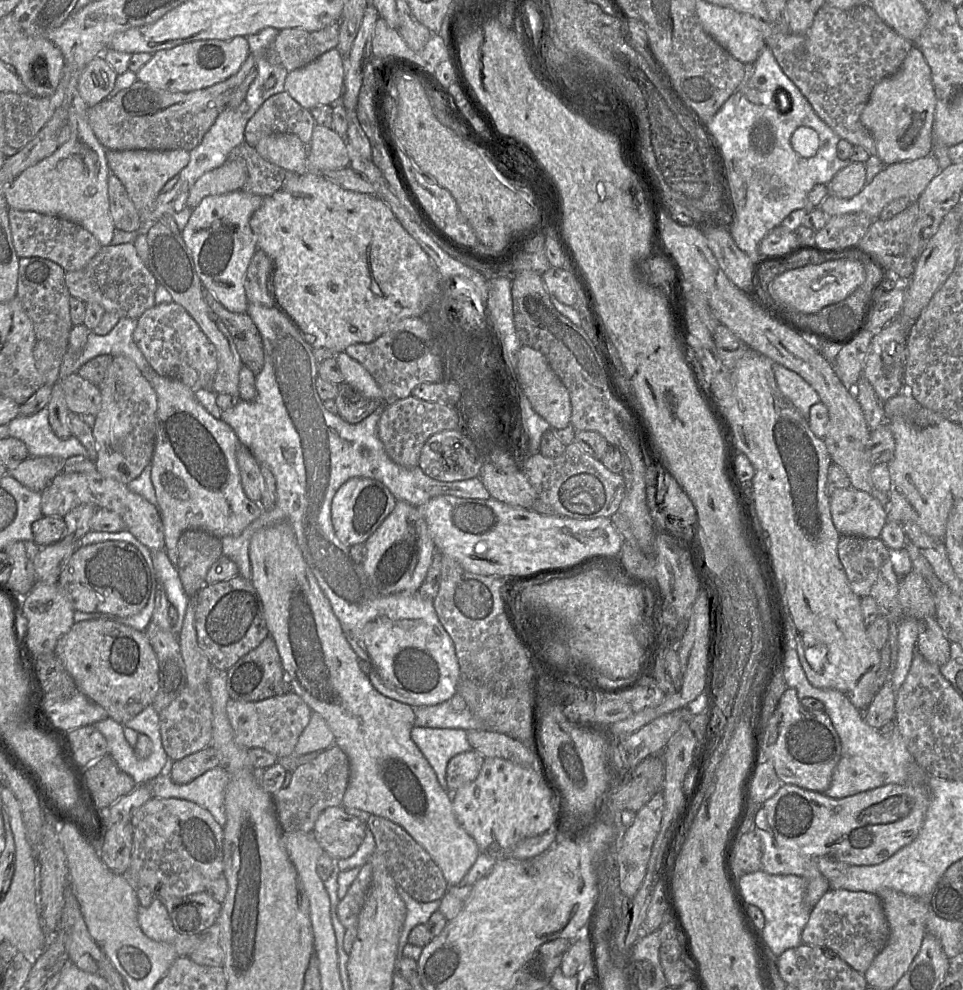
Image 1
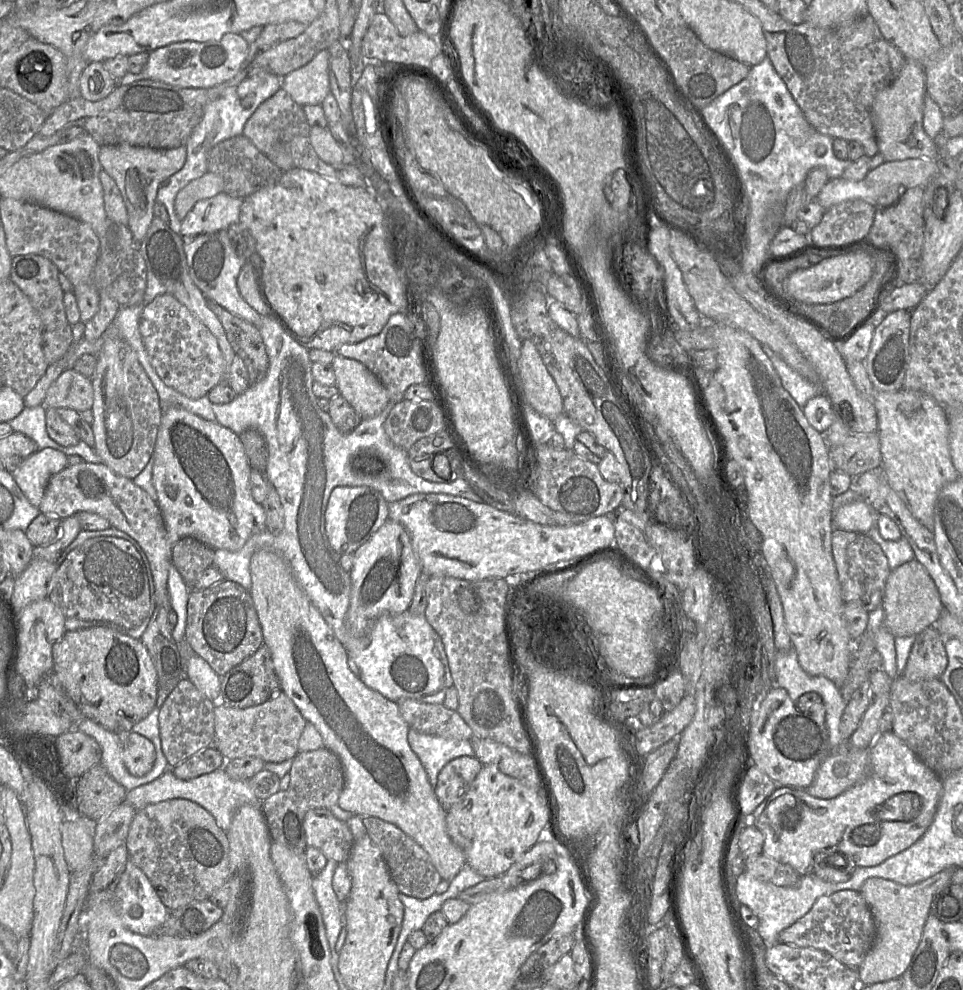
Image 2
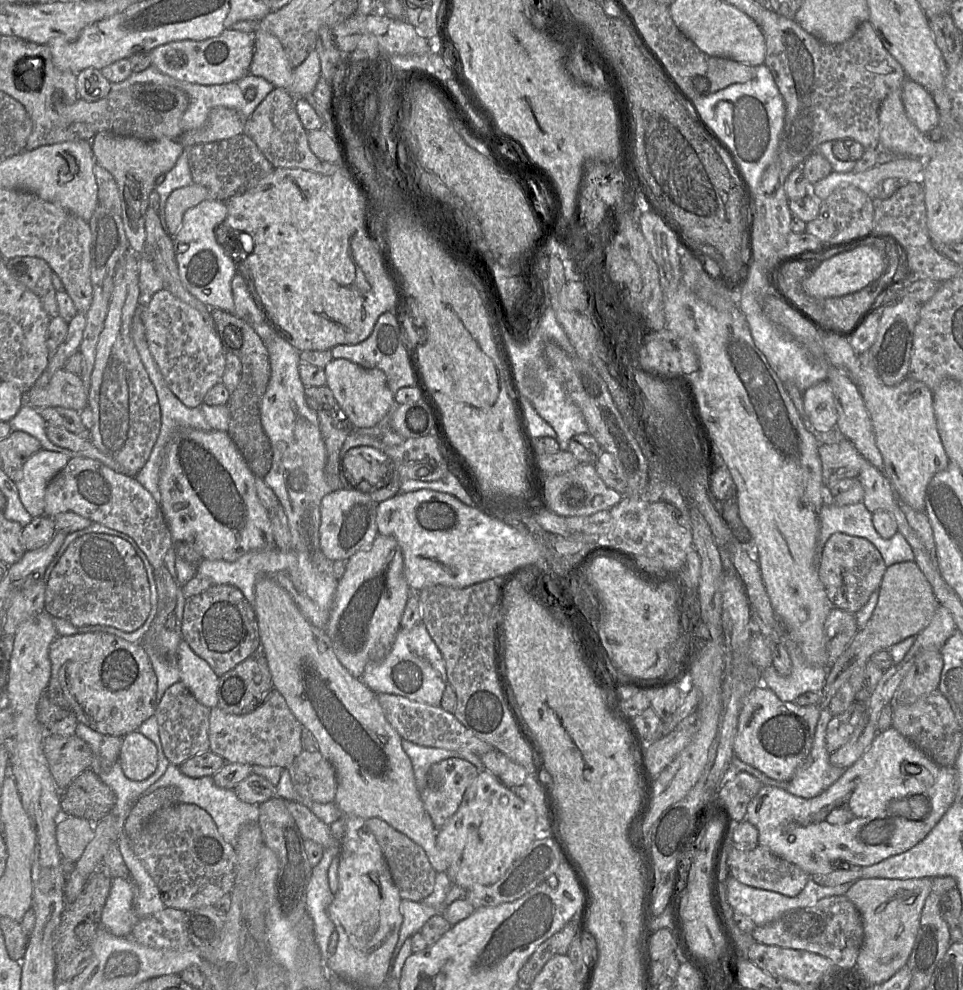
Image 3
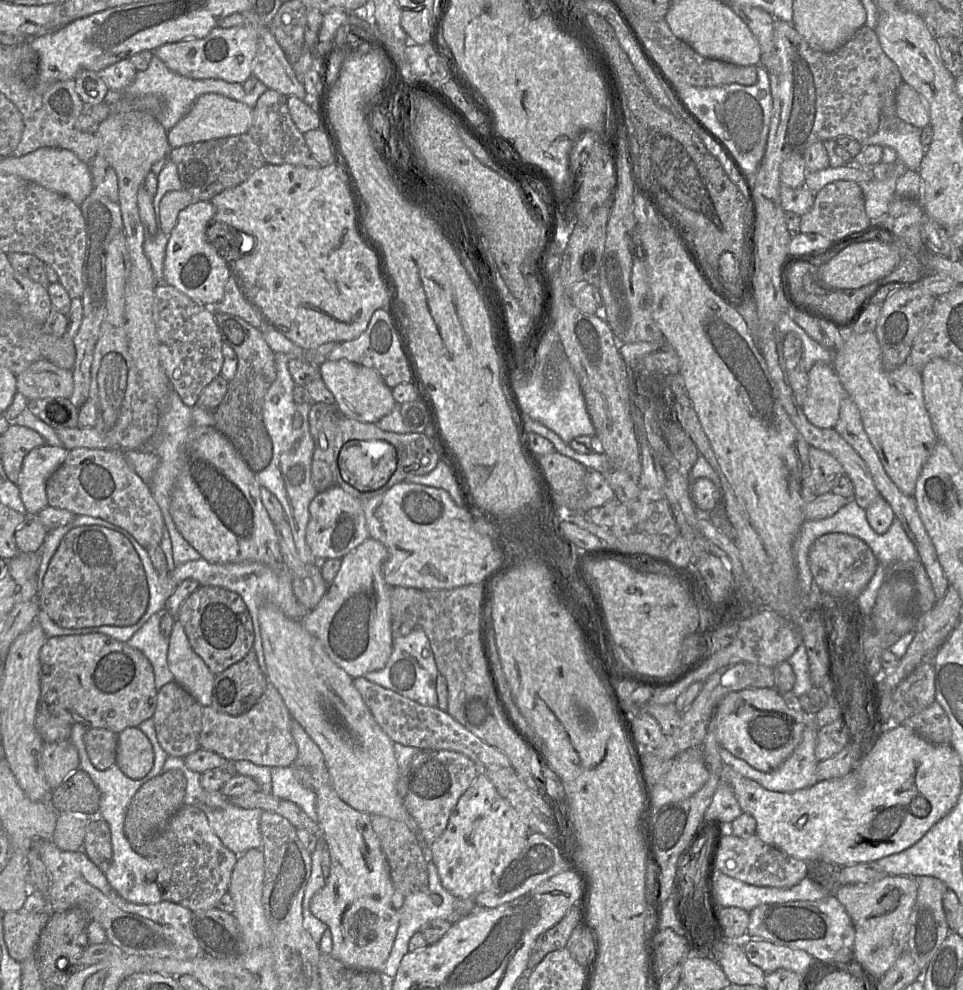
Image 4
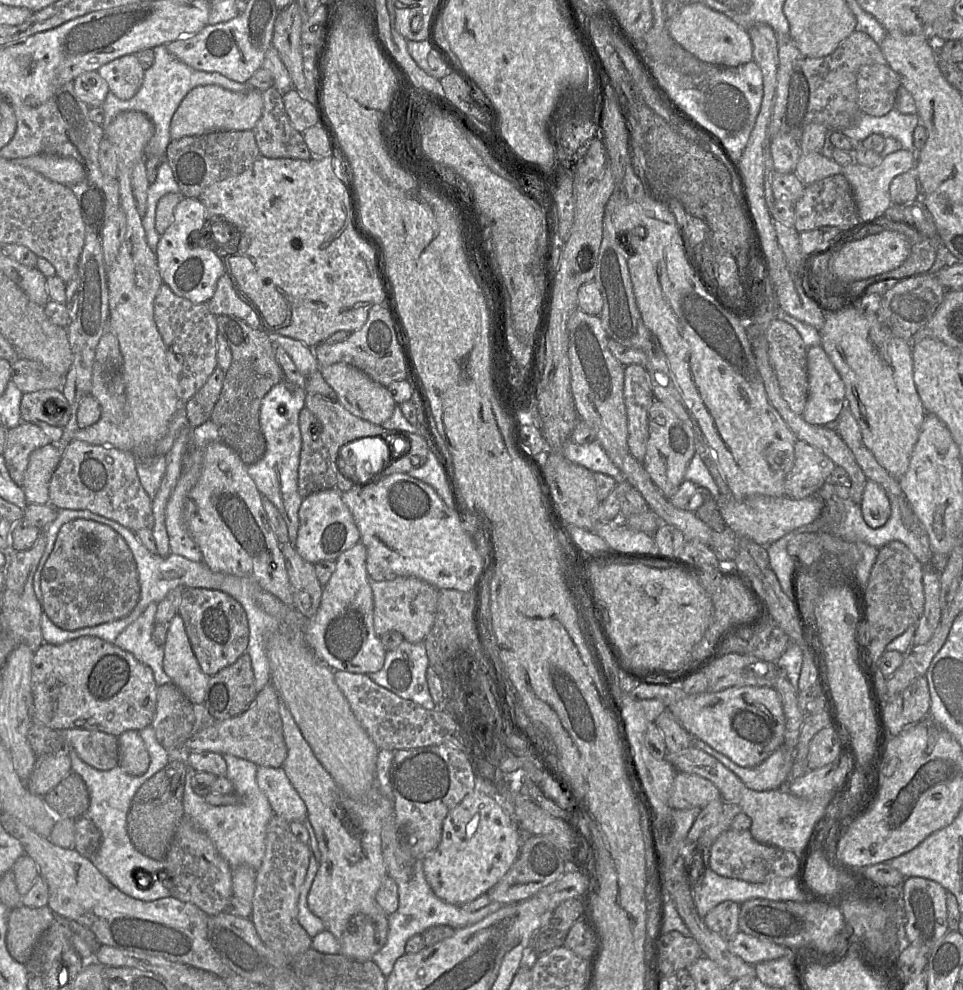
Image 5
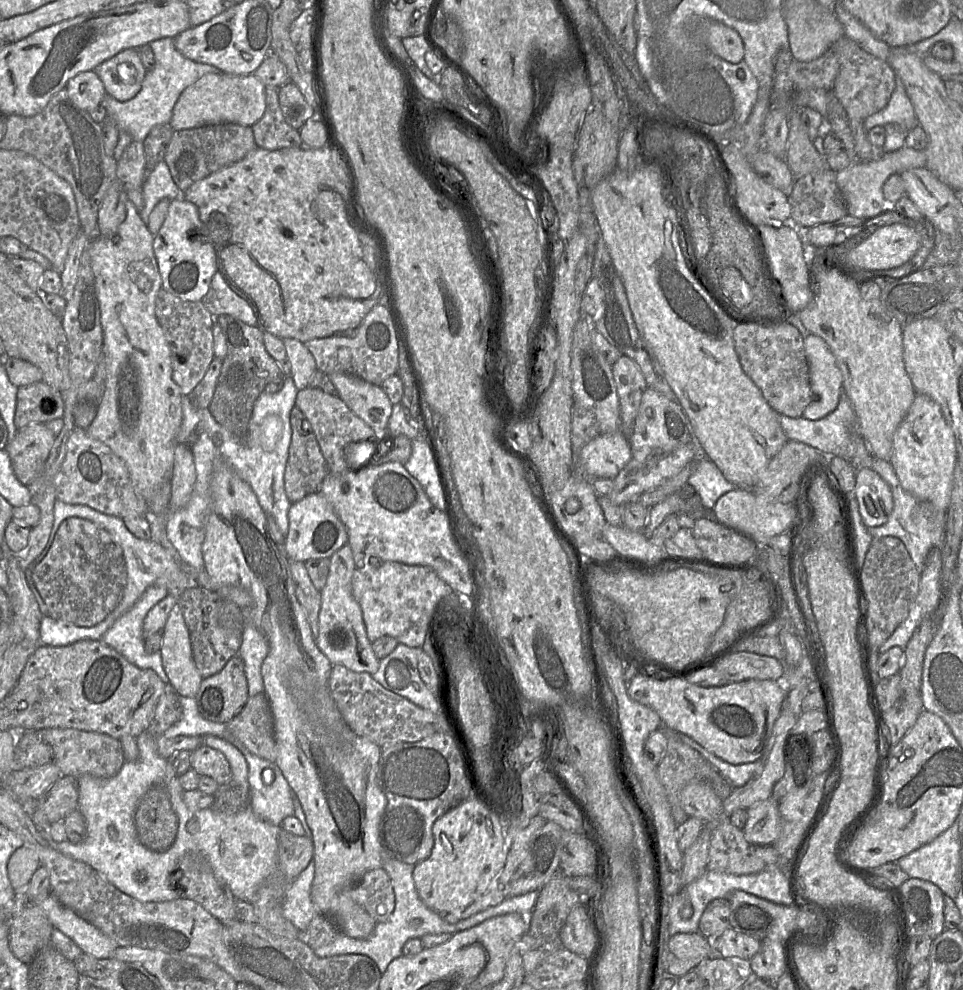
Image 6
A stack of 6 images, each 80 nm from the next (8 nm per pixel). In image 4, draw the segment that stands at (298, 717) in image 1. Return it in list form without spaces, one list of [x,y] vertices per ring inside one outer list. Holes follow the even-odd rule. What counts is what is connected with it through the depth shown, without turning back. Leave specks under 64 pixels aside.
[[[268,682],[257,703],[239,716],[220,713],[210,706],[203,707],[199,746],[222,756],[227,762],[245,760],[270,768],[289,767],[294,764],[298,754],[297,744],[291,734],[291,720],[280,693]]]

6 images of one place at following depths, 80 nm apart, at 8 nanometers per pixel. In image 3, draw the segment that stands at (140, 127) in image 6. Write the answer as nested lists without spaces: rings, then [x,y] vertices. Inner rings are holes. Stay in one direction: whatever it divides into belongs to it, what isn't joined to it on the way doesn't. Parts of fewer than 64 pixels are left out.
[[[151,64],[144,71],[132,72],[131,75],[124,81],[112,84],[111,92],[123,90],[136,83],[153,83],[170,86],[180,89],[187,94],[189,98],[189,105],[180,121],[180,127],[183,132],[202,127],[206,123],[210,111],[216,107],[227,107],[233,109],[237,111],[242,117],[247,119],[251,116],[256,107],[264,100],[264,98],[275,88],[274,85],[266,79],[251,75],[249,73],[243,76],[237,82],[216,85],[200,85],[175,79],[162,73]],[[247,89],[255,90],[255,95],[251,100],[247,100],[245,98],[245,91]]]

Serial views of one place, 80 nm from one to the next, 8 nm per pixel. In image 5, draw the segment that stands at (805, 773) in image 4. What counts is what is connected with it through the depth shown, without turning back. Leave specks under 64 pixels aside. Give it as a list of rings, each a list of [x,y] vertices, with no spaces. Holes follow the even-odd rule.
[[[692,737],[692,745],[717,759],[727,769],[733,772],[745,784],[746,787],[755,791],[769,791],[773,789],[778,789],[780,787],[784,787],[784,784],[791,771],[795,759],[795,747],[786,748],[782,744],[776,751],[774,751],[768,758],[766,758],[760,764],[754,767],[741,767],[735,764],[727,756],[714,750],[711,746],[709,746],[698,738]]]

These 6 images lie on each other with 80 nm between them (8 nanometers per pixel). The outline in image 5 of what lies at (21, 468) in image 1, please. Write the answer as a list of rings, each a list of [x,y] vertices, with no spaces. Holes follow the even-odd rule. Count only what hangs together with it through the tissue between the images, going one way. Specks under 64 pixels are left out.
[[[56,444],[38,448],[30,454],[22,486],[28,504],[50,504],[49,483],[62,454],[63,449]]]

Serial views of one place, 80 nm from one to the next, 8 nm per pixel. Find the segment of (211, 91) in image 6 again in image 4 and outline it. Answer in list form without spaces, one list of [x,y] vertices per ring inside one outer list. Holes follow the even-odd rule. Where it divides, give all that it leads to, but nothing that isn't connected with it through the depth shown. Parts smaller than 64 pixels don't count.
[[[217,93],[199,96],[188,112],[168,131],[171,148],[215,138],[247,133],[253,121],[253,108]]]

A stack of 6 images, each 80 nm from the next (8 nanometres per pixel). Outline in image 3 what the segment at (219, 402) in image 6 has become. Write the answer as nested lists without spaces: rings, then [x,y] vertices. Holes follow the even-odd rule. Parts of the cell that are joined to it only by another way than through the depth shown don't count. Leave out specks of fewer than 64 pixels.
[[[210,308],[214,326],[224,349],[239,357],[242,365],[240,381],[230,393],[226,403],[229,411],[227,433],[244,457],[256,477],[263,478],[271,467],[272,445],[265,433],[260,416],[260,403],[271,376],[270,360],[266,344],[250,323],[220,308]]]

